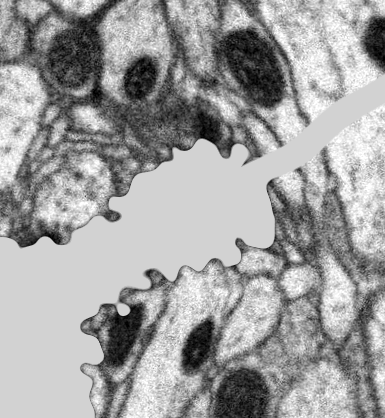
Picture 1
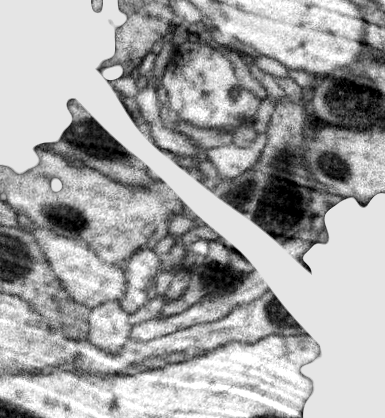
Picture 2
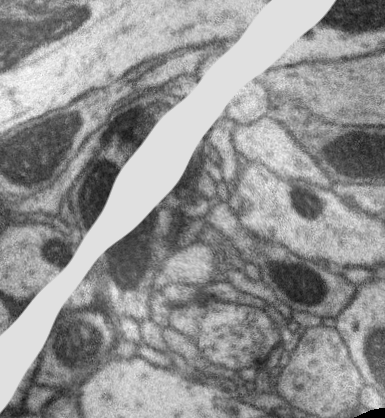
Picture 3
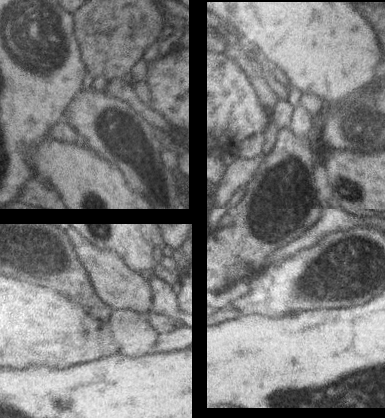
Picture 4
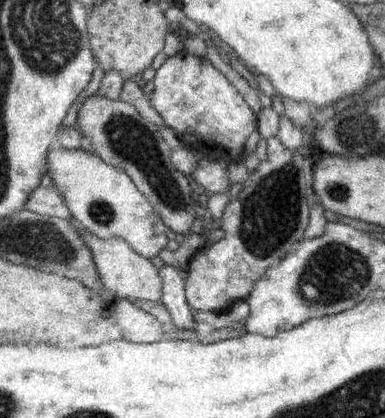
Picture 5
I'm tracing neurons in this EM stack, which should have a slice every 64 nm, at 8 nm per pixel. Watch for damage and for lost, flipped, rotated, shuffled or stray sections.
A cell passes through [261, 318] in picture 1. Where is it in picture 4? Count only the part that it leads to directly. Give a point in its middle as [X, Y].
[121, 288]

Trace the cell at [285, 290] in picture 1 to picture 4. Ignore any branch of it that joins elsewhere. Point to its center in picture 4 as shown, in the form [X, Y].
[130, 328]

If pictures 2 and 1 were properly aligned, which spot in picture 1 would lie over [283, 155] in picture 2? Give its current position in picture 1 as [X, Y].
[140, 125]

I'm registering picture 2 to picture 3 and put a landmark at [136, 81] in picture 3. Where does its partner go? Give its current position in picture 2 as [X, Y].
[196, 338]

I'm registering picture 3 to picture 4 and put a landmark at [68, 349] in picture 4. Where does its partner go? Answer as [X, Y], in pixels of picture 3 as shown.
[300, 79]

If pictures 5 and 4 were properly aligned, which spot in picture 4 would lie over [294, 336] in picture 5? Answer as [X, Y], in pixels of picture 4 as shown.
[302, 322]

